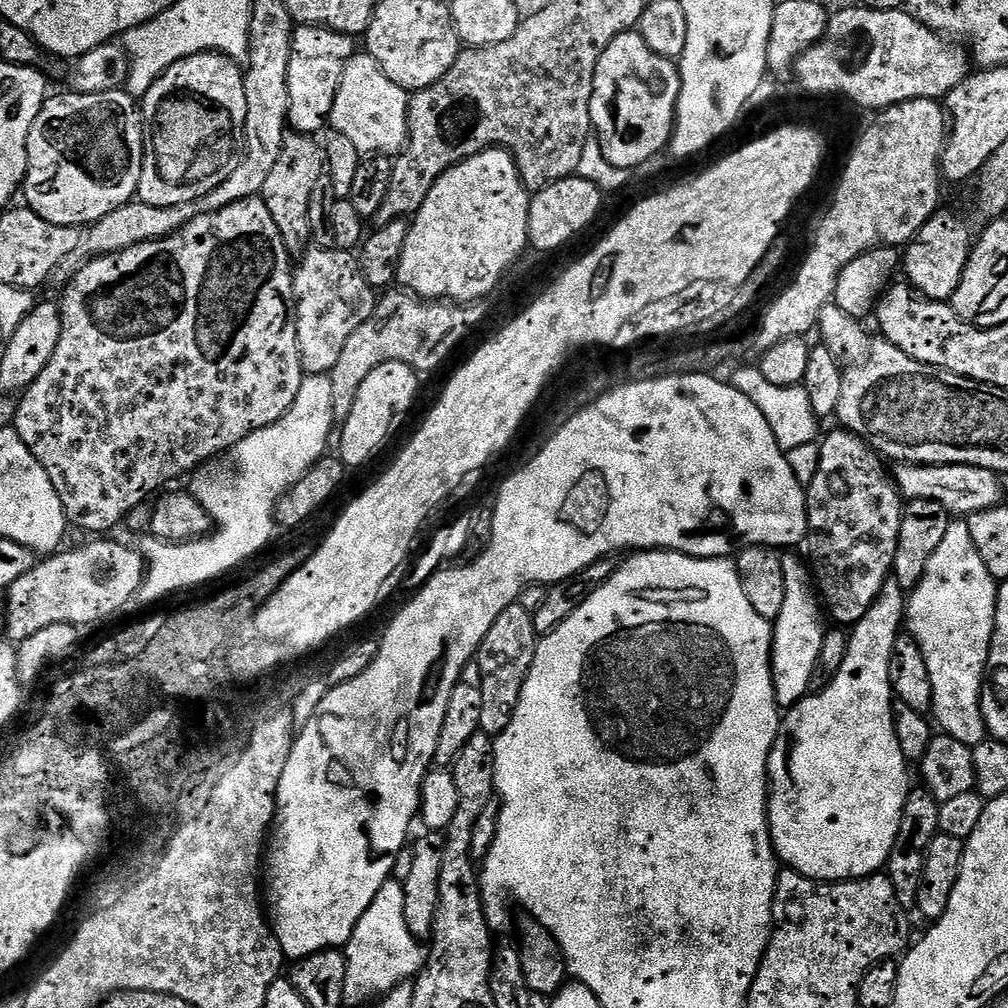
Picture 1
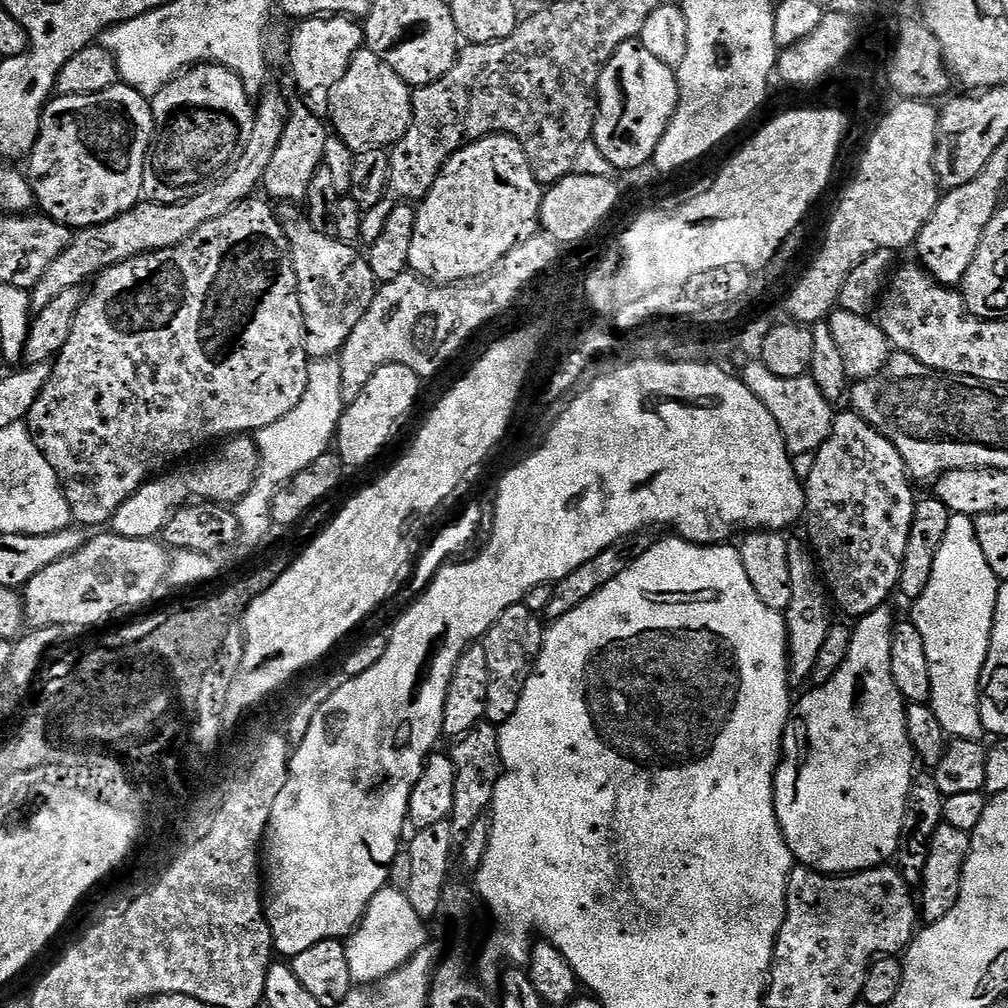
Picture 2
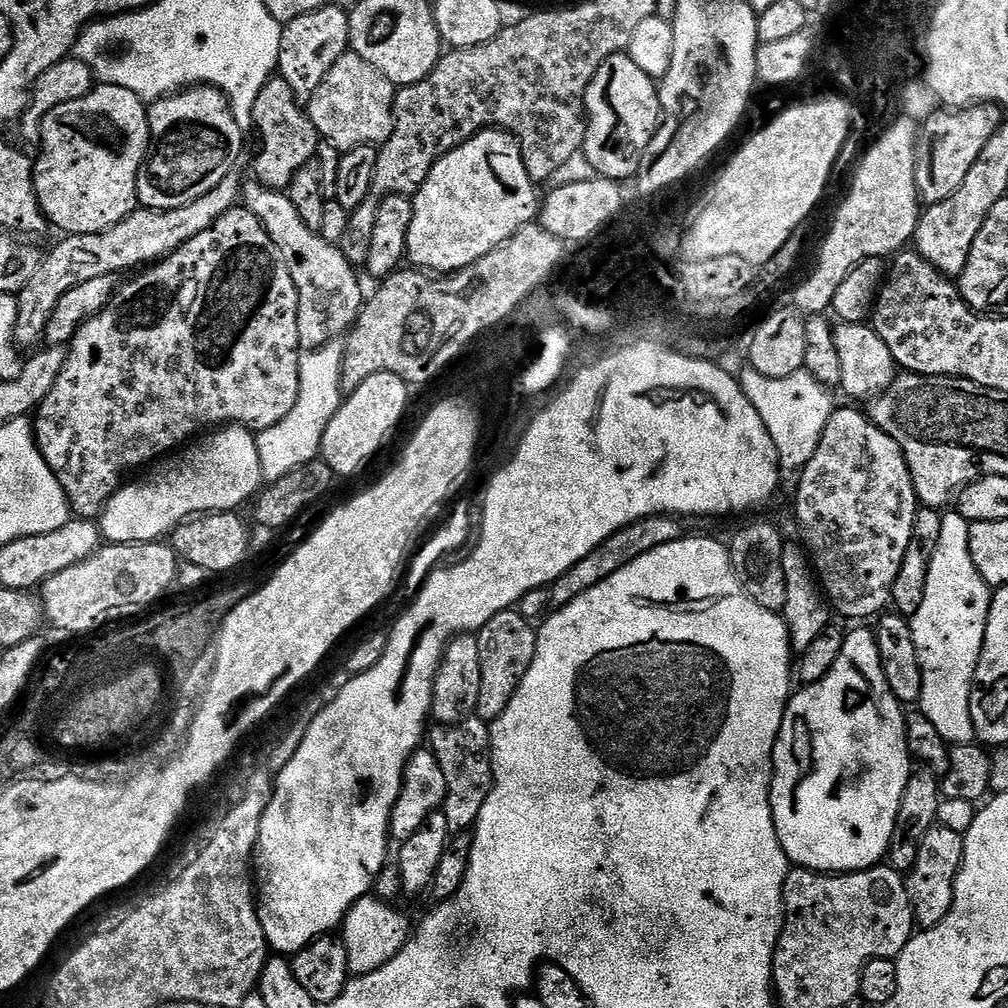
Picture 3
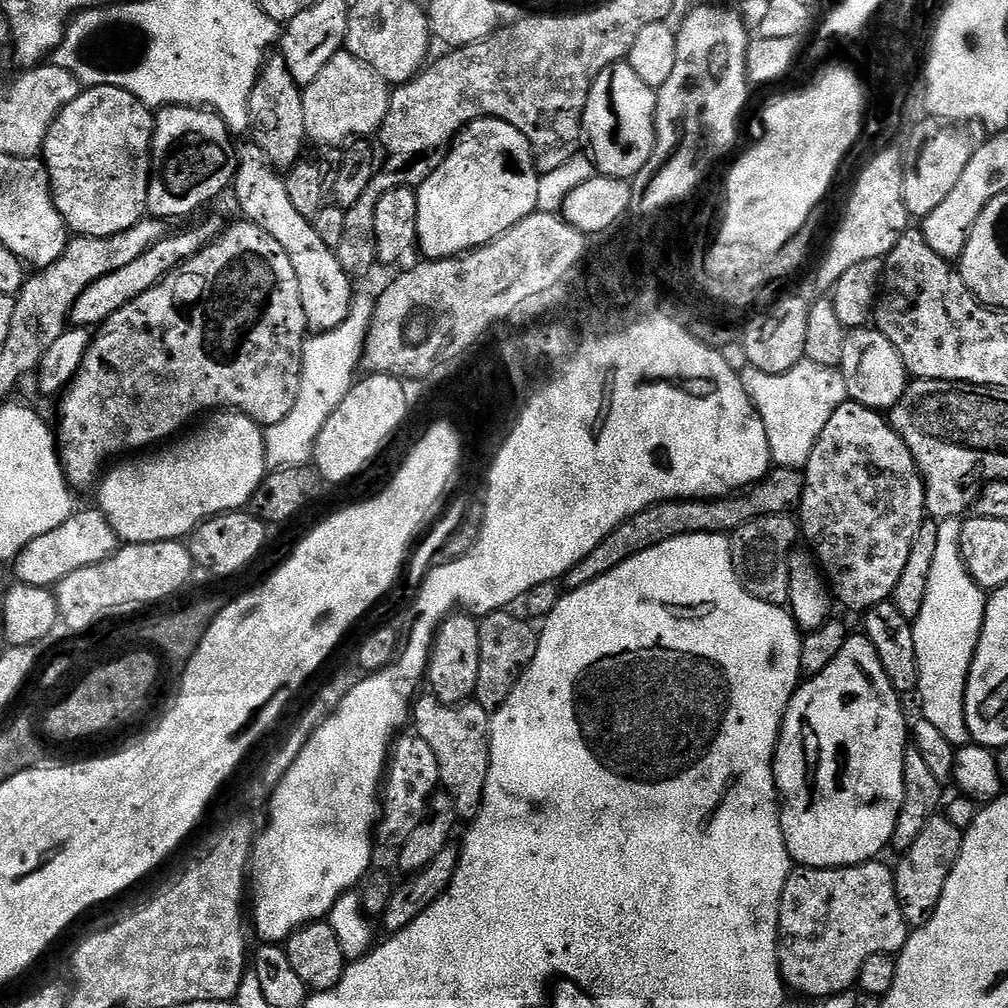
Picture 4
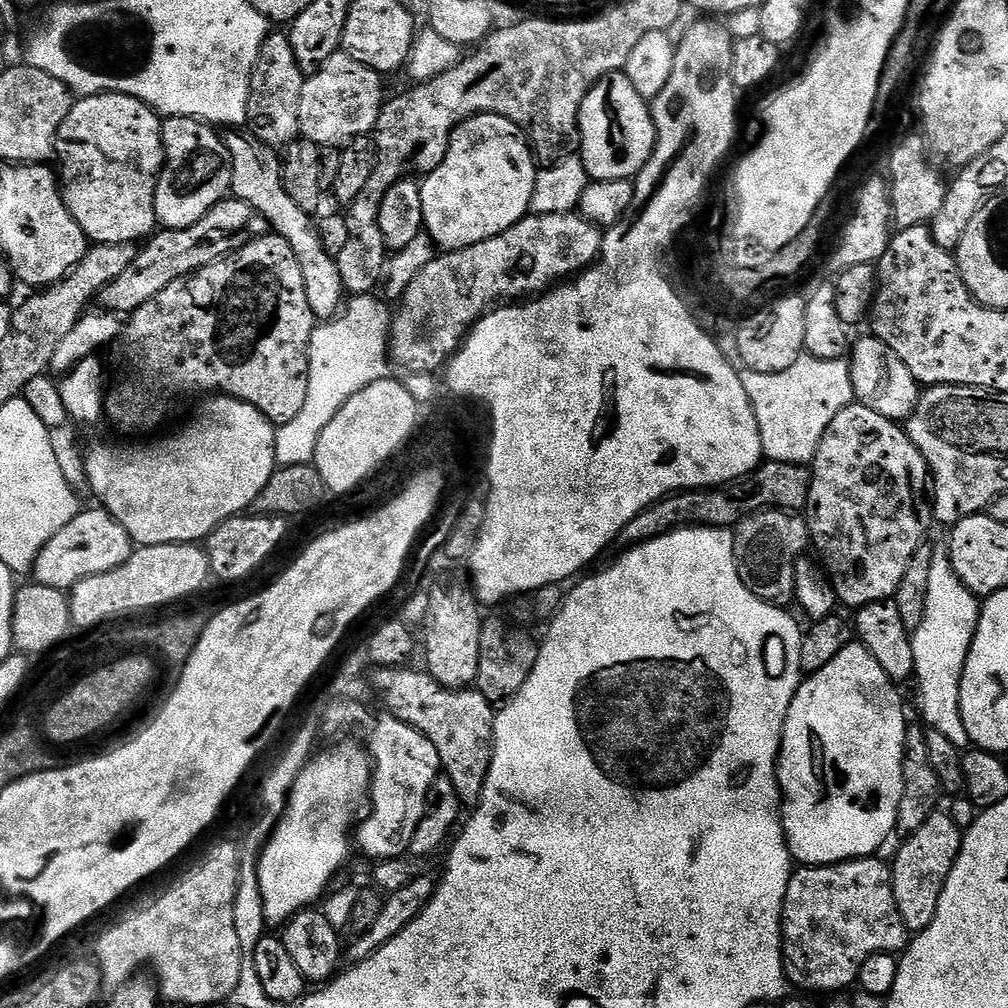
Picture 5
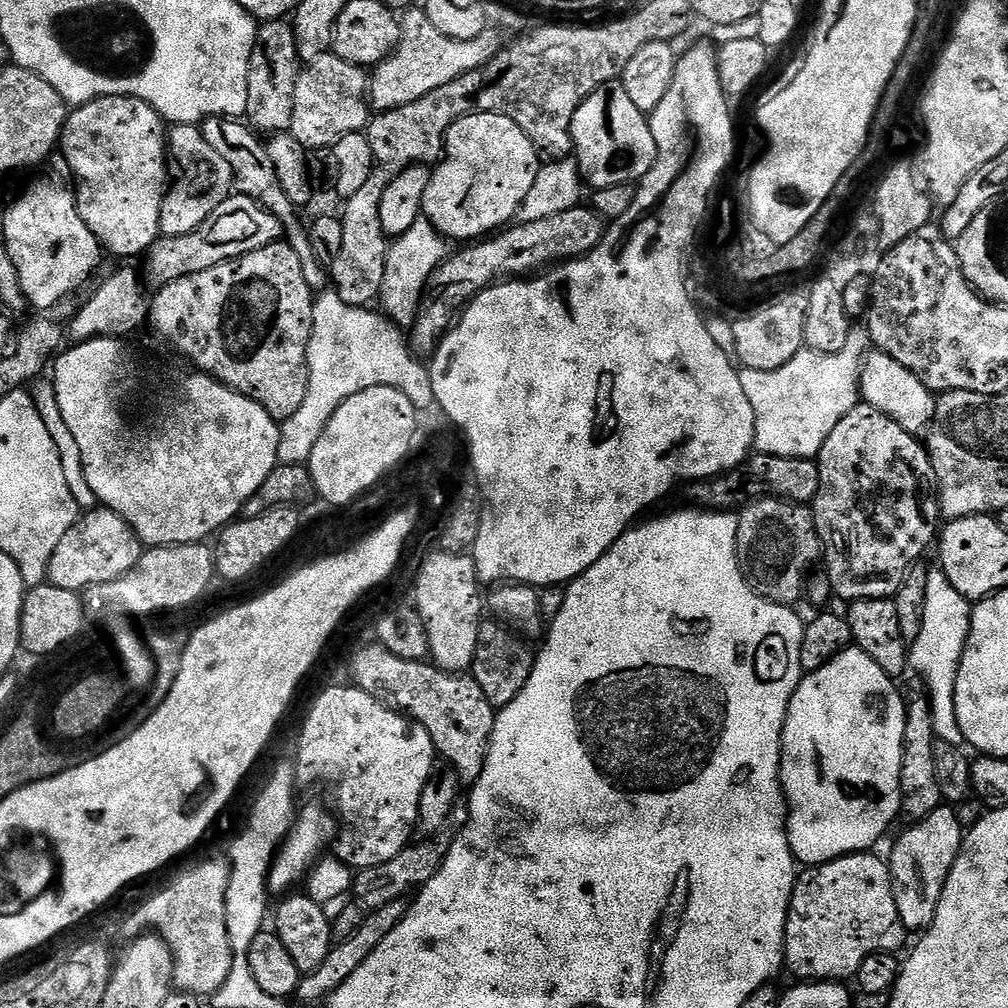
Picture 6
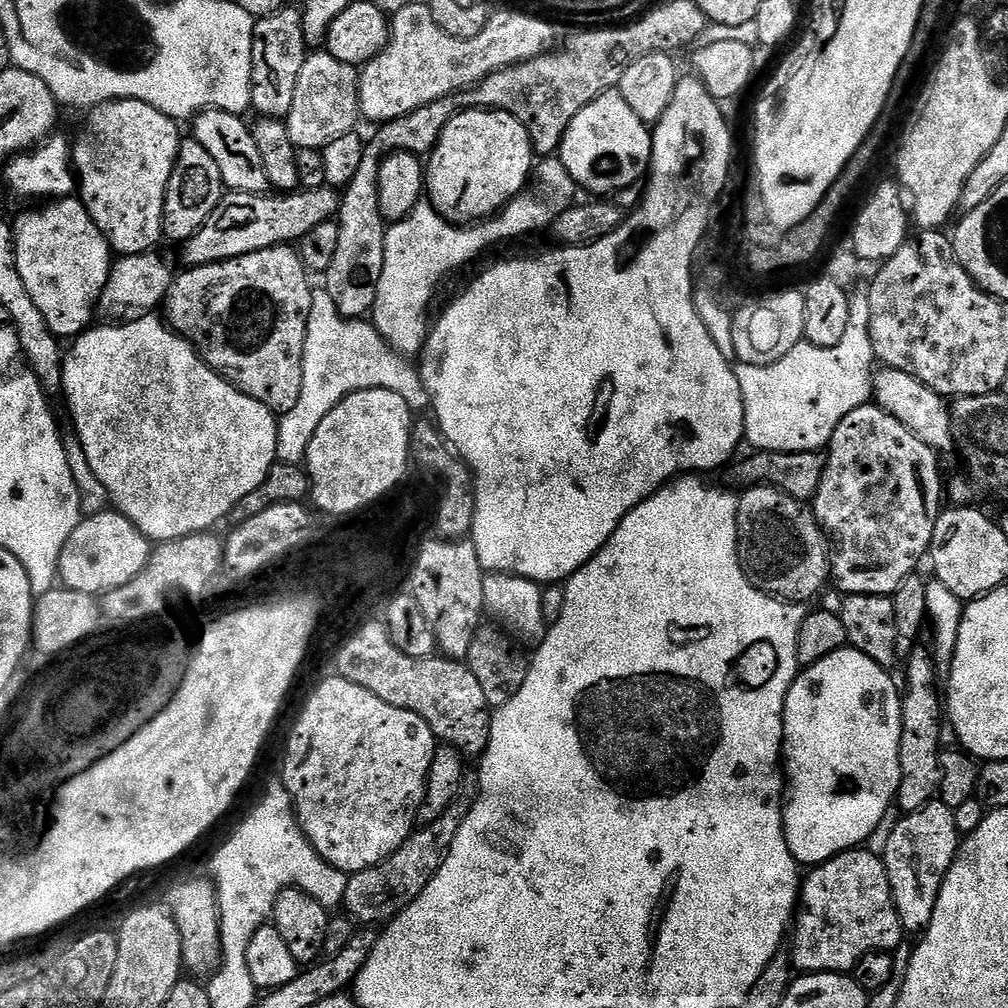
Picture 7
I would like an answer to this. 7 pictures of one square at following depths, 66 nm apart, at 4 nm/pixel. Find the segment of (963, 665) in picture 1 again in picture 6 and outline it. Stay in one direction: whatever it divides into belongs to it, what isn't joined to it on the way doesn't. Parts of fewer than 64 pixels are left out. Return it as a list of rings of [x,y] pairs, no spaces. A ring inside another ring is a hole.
[[[939,570],[929,571],[926,578],[926,614],[922,618],[922,630],[918,630],[918,638],[910,644],[910,668],[914,673],[924,679],[924,684],[928,687],[926,699],[928,705],[932,707],[932,721],[936,731],[937,740],[945,740],[951,744],[960,746],[964,744],[962,726],[958,726],[958,714],[954,706],[954,686],[958,678],[958,666],[962,662],[964,647],[968,645],[968,635],[972,629],[973,605],[954,586],[950,586],[950,578]]]

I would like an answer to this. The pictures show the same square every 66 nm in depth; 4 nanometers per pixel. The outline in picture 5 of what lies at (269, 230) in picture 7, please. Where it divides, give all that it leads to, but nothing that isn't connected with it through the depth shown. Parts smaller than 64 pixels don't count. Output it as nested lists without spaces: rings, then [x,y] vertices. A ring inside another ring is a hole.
[[[225,198],[214,205],[201,220],[194,222],[194,226],[166,228],[157,231],[137,251],[134,262],[130,262],[130,266],[126,266],[126,270],[122,270],[122,274],[118,274],[118,278],[114,278],[110,283],[105,284],[98,297],[99,307],[106,312],[131,314],[134,309],[141,308],[143,304],[150,302],[150,298],[154,298],[154,294],[162,294],[162,290],[166,290],[166,286],[170,286],[170,282],[174,282],[183,276],[189,276],[192,272],[197,272],[202,266],[206,266],[223,256],[228,256],[229,253],[241,248],[243,244],[247,244],[249,240],[263,236],[268,231],[268,223],[249,204],[235,198]]]

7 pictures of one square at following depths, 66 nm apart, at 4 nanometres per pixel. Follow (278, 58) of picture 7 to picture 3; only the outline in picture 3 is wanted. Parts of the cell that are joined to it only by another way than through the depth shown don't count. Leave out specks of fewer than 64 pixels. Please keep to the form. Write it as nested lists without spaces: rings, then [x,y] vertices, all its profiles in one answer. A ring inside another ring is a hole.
[[[273,78],[266,82],[266,86],[262,86],[258,102],[254,102],[252,122],[257,129],[260,127],[260,140],[264,143],[260,157],[256,160],[254,176],[262,186],[287,190],[298,172],[307,164],[313,163],[321,151],[320,132],[308,117],[305,105],[302,100],[300,104],[300,100],[301,97],[293,90],[288,80]]]

